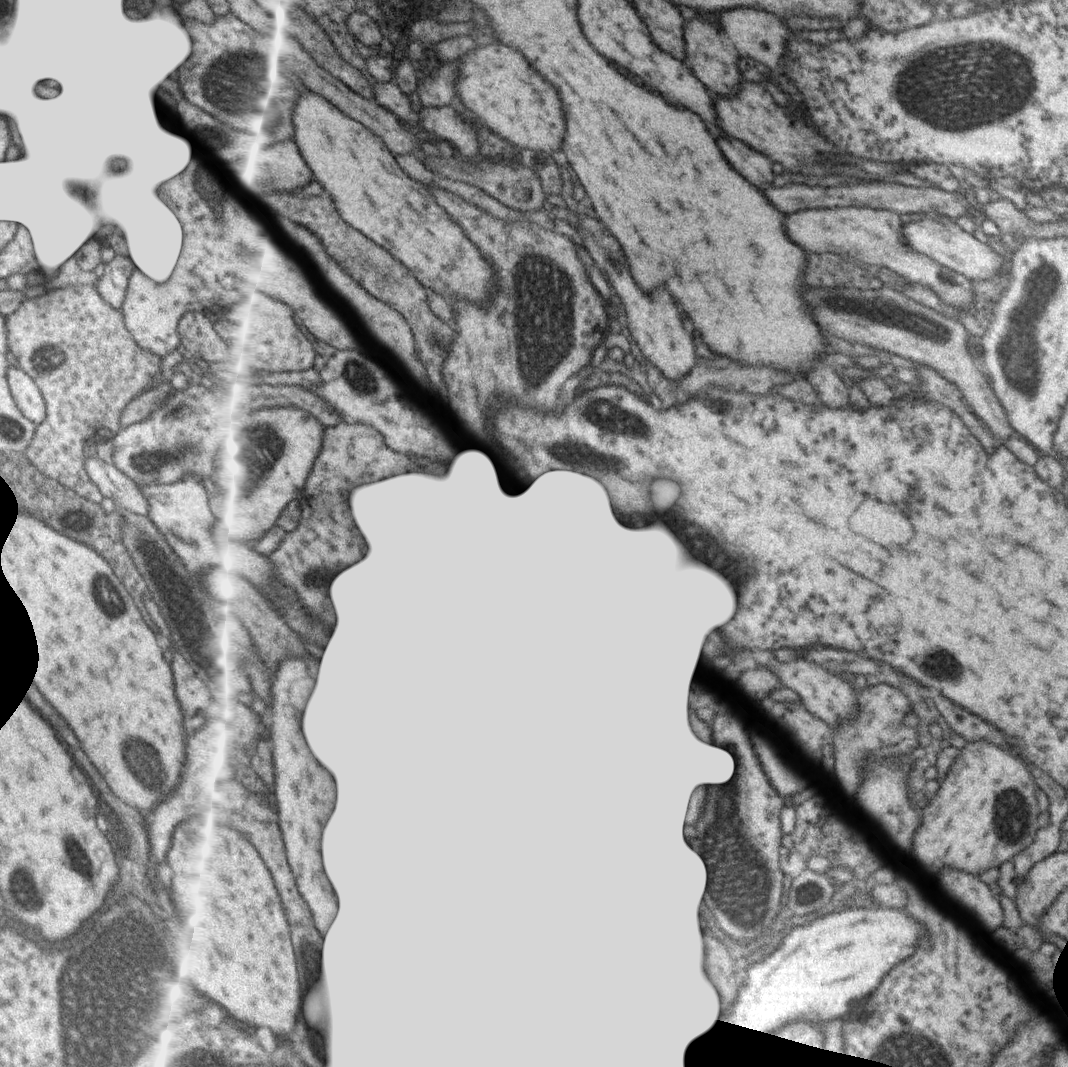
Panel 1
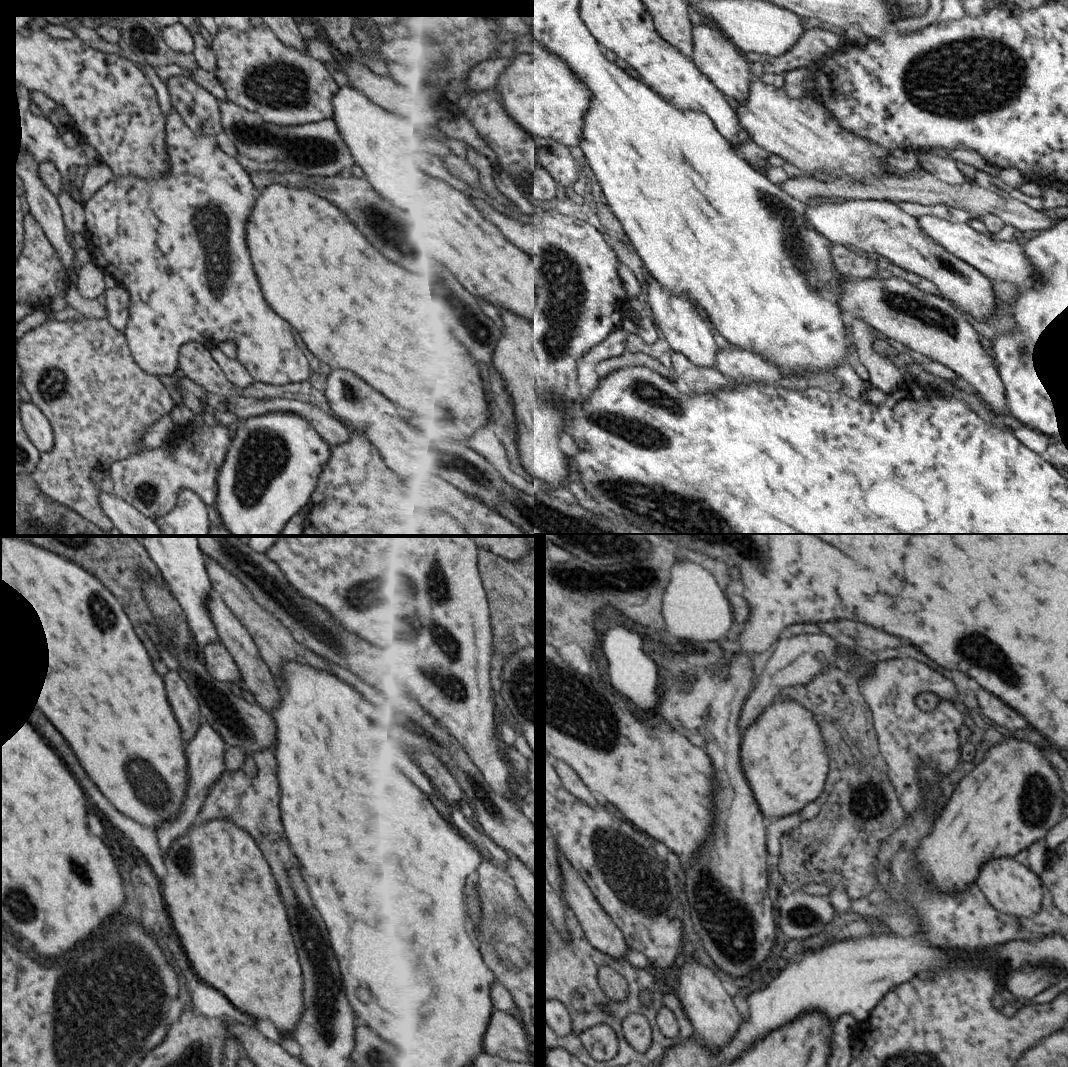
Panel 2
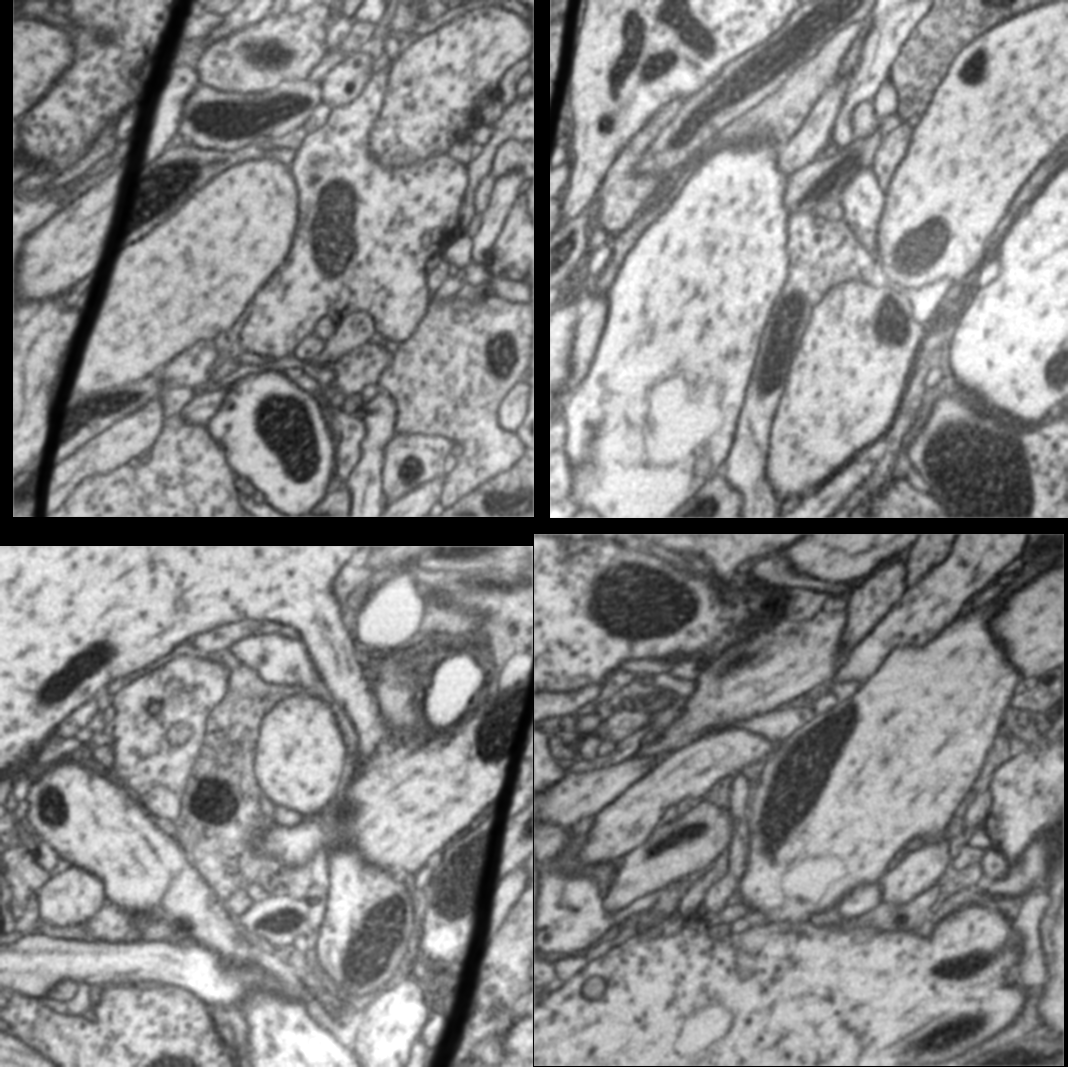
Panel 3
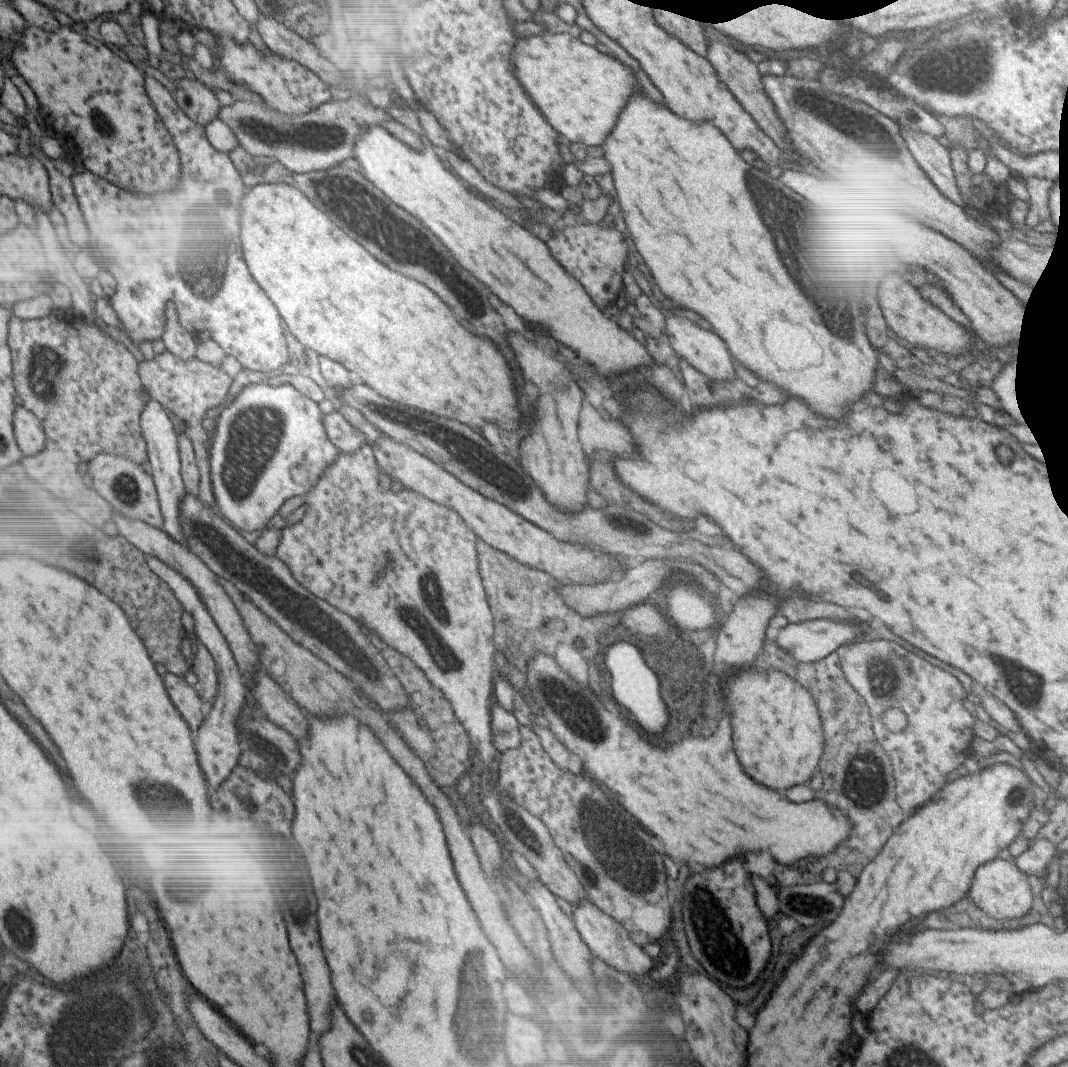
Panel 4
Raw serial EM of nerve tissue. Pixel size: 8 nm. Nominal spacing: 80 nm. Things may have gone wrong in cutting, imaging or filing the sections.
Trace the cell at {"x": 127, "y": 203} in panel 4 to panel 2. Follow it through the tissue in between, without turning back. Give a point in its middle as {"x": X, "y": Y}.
{"x": 178, "y": 244}

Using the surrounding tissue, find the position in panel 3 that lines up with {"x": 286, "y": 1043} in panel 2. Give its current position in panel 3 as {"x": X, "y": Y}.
{"x": 790, "y": 497}

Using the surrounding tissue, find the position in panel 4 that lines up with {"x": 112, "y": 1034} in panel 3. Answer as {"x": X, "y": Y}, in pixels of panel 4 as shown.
{"x": 962, "y": 1020}

